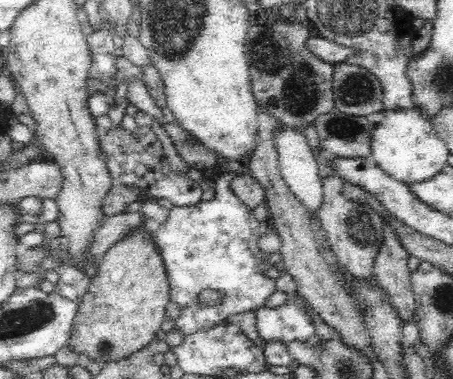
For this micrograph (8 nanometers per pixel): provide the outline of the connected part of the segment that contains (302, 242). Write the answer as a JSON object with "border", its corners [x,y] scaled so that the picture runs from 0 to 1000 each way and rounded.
{"border":[[[570,280],[570,388],[554,409],[547,427],[554,462],[583,493],[587,504],[585,536],[600,565],[600,591],[609,612],[623,625],[618,654],[618,686],[627,689],[627,718],[640,720],[653,749],[656,770],[675,784],[675,794],[693,823],[704,828],[711,844],[748,881],[748,892],[775,918],[795,921],[819,950],[834,953],[826,923],[817,921],[812,879],[806,873],[797,828],[788,821],[788,802],[775,797],[766,781],[766,760],[753,739],[751,694],[740,673],[724,662],[724,639],[709,586],[698,570],[678,565],[669,538],[642,509],[625,472],[614,438],[614,404],[598,372],[600,346],[607,346],[623,325],[596,306],[576,280]]]}

